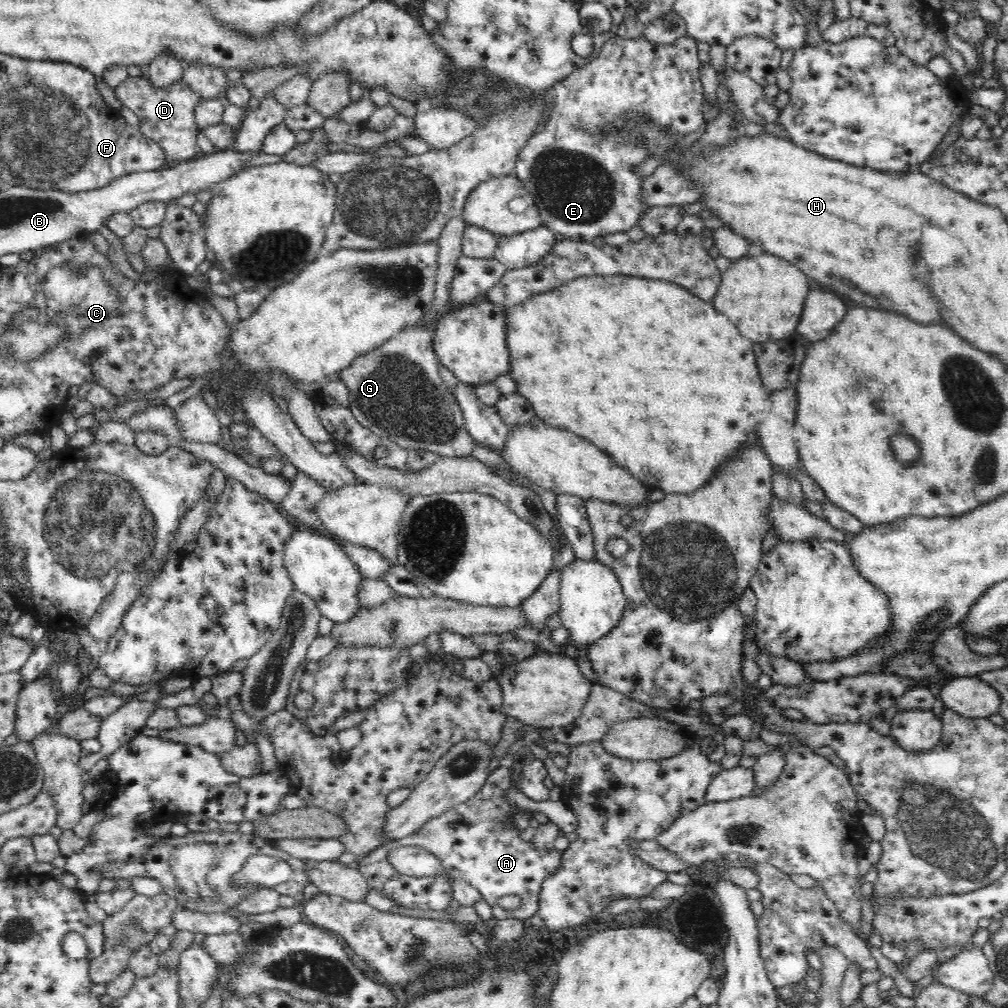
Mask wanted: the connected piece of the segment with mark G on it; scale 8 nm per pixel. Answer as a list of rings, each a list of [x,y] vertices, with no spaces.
[[[417,325],[410,326],[404,331],[387,340],[374,352],[358,356],[346,370],[342,370],[343,382],[349,389],[349,406],[353,416],[360,424],[377,436],[390,438],[401,448],[414,448],[415,450],[428,450],[436,452],[440,457],[466,458],[472,455],[474,439],[464,429],[464,420],[461,410],[451,396],[446,382],[438,373],[438,359],[433,349],[433,334],[429,329]]]

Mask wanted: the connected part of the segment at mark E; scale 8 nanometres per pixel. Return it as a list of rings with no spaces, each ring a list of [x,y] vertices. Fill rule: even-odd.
[[[687,34],[672,44],[652,43],[647,38],[625,39],[618,35],[609,38],[602,50],[578,71],[565,80],[554,84],[552,114],[545,127],[528,139],[518,151],[514,174],[526,185],[535,200],[540,219],[548,228],[566,234],[575,241],[592,241],[597,236],[615,232],[628,232],[644,213],[639,192],[643,180],[637,175],[637,166],[646,160],[646,154],[630,138],[614,141],[599,134],[598,128],[612,124],[615,117],[628,111],[646,113],[662,127],[672,127],[686,136],[704,124],[704,87],[701,82],[701,68],[696,39]]]

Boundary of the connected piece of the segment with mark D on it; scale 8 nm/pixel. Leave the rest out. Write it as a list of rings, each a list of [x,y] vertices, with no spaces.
[[[143,68],[141,76],[136,79],[129,78],[120,84],[115,89],[115,95],[122,106],[136,113],[142,134],[155,140],[166,151],[168,165],[190,161],[201,155],[197,143],[200,128],[195,121],[195,108],[201,98],[190,91],[184,81],[180,80],[171,88],[158,90],[148,81],[148,72]]]

